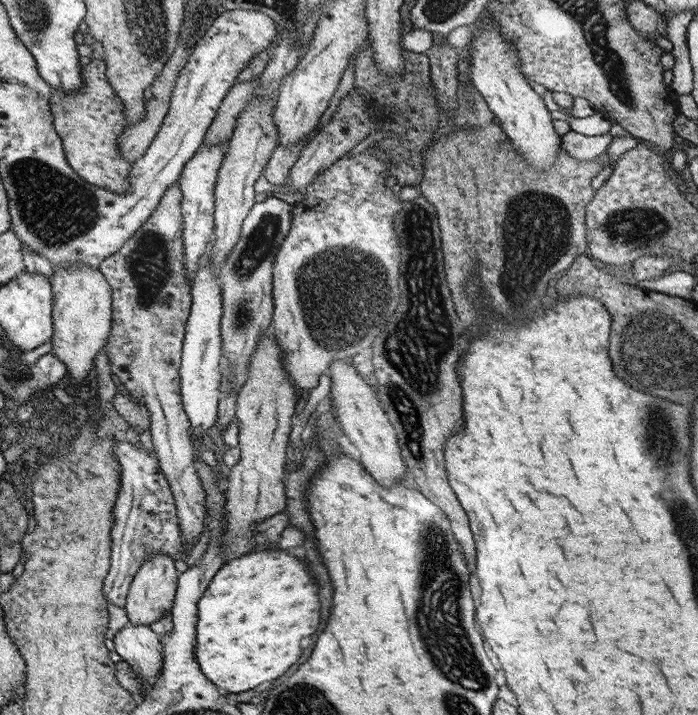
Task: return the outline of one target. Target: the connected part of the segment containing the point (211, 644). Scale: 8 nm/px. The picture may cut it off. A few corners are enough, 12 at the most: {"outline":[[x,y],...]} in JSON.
{"outline":[[284,550],[225,562],[194,660],[223,693],[274,680],[320,624]]}

